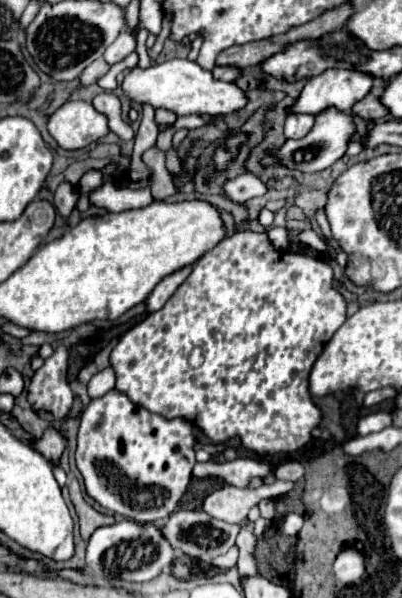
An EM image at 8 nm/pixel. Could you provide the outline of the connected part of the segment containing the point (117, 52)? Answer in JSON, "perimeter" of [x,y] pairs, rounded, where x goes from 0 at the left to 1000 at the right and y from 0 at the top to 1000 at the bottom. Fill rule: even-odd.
{"perimeter":[[[306,52],[256,89],[256,99],[271,105],[271,109],[286,109],[296,102],[306,102],[321,89],[336,85],[336,62],[326,62],[316,52]]]}

